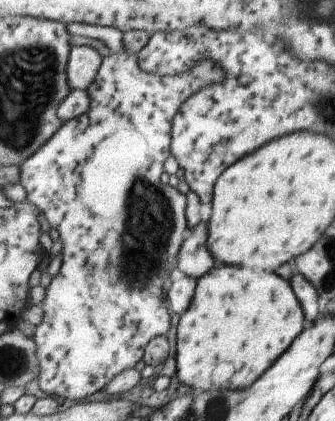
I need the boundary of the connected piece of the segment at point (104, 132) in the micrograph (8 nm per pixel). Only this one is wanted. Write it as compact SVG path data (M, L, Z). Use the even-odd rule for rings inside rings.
M122 50L116 54L110 54L103 59L94 83L88 91L91 95L91 108L77 119L68 120L59 132L40 151L30 159L27 159L20 167L22 170L21 184L26 188L27 201L39 208L50 227L56 229L60 235L63 250L63 264L58 275L51 280L47 287L47 294L42 303L43 319L36 326L33 338L36 340L41 361L41 372L36 381L37 387L47 395L55 395L61 400L70 399L82 401L88 395L94 395L104 390L108 384L118 377L123 371L136 367L138 361L144 357L144 351L148 343L158 335L168 335L172 325L171 309L164 303L164 285L166 279L173 281L177 276L176 265L178 263L178 251L183 247L184 233L189 231L189 221L186 217L186 194L180 193L175 187L168 185L165 180L164 161L171 155L172 132L176 114L189 98L197 94L203 88L214 84L222 84L227 79L227 71L214 60L206 58L193 65L193 68L184 70L175 76L156 77L142 71L138 65L138 57Z

